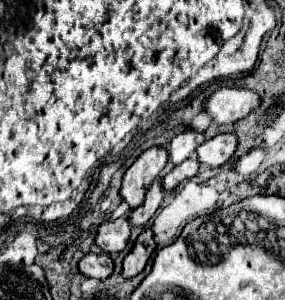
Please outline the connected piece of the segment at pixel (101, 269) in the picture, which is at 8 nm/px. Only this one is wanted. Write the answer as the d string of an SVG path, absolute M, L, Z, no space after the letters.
M87 253L81 261L79 261L79 271L85 277L95 277L95 279L107 279L113 273L113 259L107 253L95 255L95 253Z

